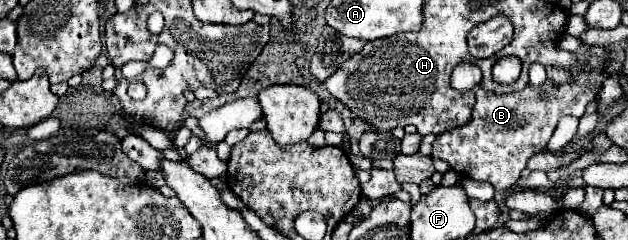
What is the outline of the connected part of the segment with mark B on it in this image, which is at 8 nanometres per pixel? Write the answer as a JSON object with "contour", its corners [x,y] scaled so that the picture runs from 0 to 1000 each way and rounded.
{"contour":[[[938,196],[932,279],[893,363],[884,363],[884,346],[871,329],[861,363],[839,346],[836,371],[811,396],[760,371],[760,429],[747,513],[696,563],[686,654],[712,671],[718,704],[737,738],[782,763],[788,796],[811,788],[817,763],[823,763],[830,713],[839,696],[842,654],[868,621],[890,496],[900,479],[928,488],[935,429],[951,413],[951,388],[970,313],[963,238],[963,196]]]}

